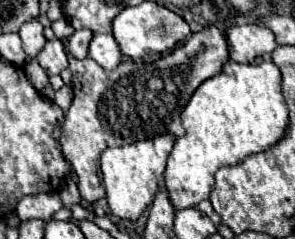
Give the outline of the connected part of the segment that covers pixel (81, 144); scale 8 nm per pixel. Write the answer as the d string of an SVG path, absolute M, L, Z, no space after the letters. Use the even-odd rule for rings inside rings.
M213 24L209 30L193 34L187 44L153 64L135 64L127 58L115 70L103 70L91 58L75 60L69 56L69 70L73 72L73 102L63 122L61 150L77 172L77 186L83 200L97 202L105 196L99 178L99 156L105 148L153 138L151 132L183 136L185 130L179 120L181 110L201 82L221 72L223 62L229 58L227 50L229 46L221 26Z

